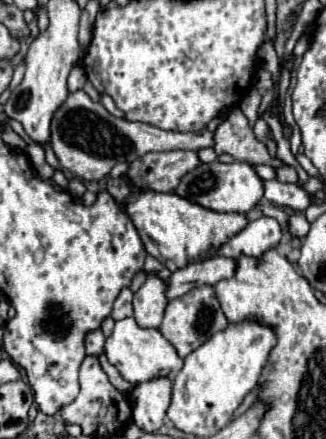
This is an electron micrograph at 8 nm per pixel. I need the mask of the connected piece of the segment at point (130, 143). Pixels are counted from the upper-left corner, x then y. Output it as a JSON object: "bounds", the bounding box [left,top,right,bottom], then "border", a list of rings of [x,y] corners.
{"bounds":[50,91,212,181],"border":[[[84,91],[70,93],[66,103],[58,109],[58,123],[52,123],[52,139],[50,145],[68,171],[72,171],[78,179],[84,181],[98,181],[110,173],[116,163],[130,163],[144,153],[150,151],[174,151],[174,149],[202,149],[212,147],[212,133],[192,131],[192,133],[176,133],[164,131],[150,123],[128,121],[124,117],[116,117],[108,113],[102,103],[96,103]]]}

